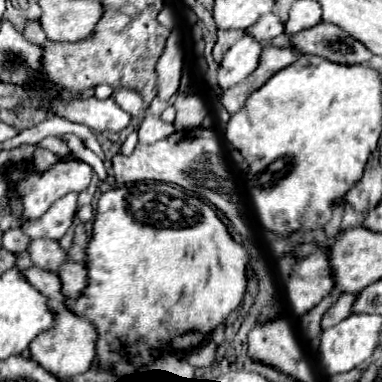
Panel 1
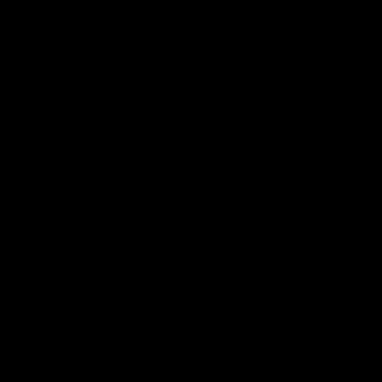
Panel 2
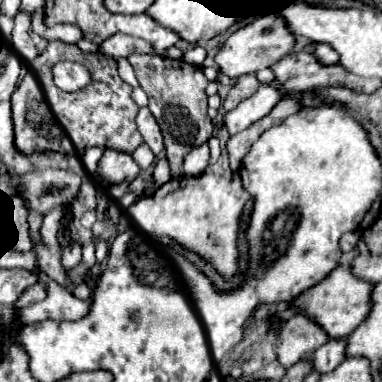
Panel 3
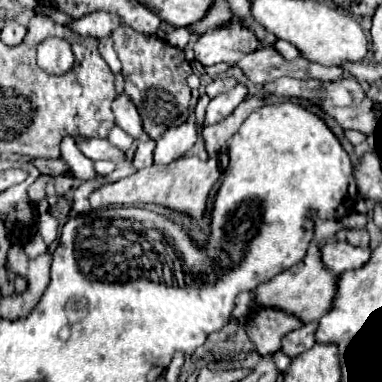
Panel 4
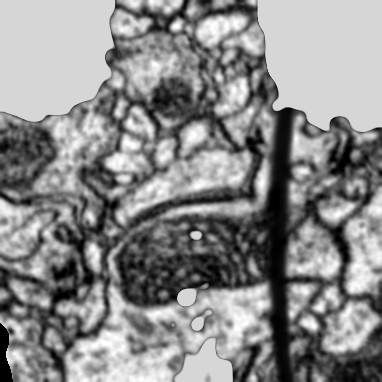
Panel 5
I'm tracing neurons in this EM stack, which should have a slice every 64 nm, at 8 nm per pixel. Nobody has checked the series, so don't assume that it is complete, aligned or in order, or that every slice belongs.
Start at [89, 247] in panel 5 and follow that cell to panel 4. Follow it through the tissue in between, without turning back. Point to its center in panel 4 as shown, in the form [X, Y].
[48, 224]

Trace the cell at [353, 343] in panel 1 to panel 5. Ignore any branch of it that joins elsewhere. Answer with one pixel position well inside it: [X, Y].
[349, 330]

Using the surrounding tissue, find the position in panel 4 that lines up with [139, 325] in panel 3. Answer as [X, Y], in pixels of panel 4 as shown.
[86, 319]

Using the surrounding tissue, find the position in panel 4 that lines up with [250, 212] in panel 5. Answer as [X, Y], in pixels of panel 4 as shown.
[195, 227]

